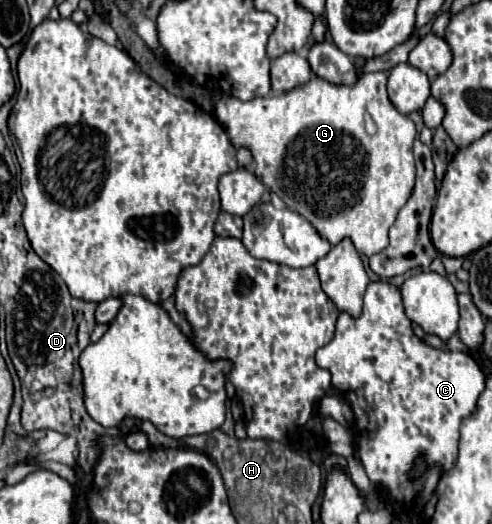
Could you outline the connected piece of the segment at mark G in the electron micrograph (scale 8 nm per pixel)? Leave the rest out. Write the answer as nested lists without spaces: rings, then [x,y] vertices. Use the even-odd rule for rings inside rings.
[[[375,72],[375,74],[361,74],[361,78],[357,80],[355,86],[333,86],[321,78],[311,78],[307,84],[293,88],[291,92],[285,94],[271,94],[267,98],[255,98],[249,102],[243,102],[231,94],[221,94],[215,90],[207,90],[211,104],[213,104],[213,114],[217,118],[217,122],[223,126],[223,130],[229,134],[231,144],[235,146],[235,150],[239,148],[247,148],[253,154],[255,160],[255,176],[257,180],[261,180],[271,192],[275,192],[289,210],[301,214],[307,222],[311,222],[315,226],[315,230],[321,234],[321,238],[325,238],[331,246],[339,244],[343,238],[349,238],[353,242],[353,246],[357,248],[357,252],[365,254],[365,256],[373,256],[377,252],[381,252],[387,246],[387,232],[395,222],[397,212],[401,210],[401,206],[407,202],[411,190],[413,190],[413,182],[415,182],[415,162],[413,162],[413,140],[415,140],[415,124],[401,112],[397,112],[397,108],[389,102],[387,96],[387,72]],[[367,122],[375,124],[375,132],[367,130]]]

